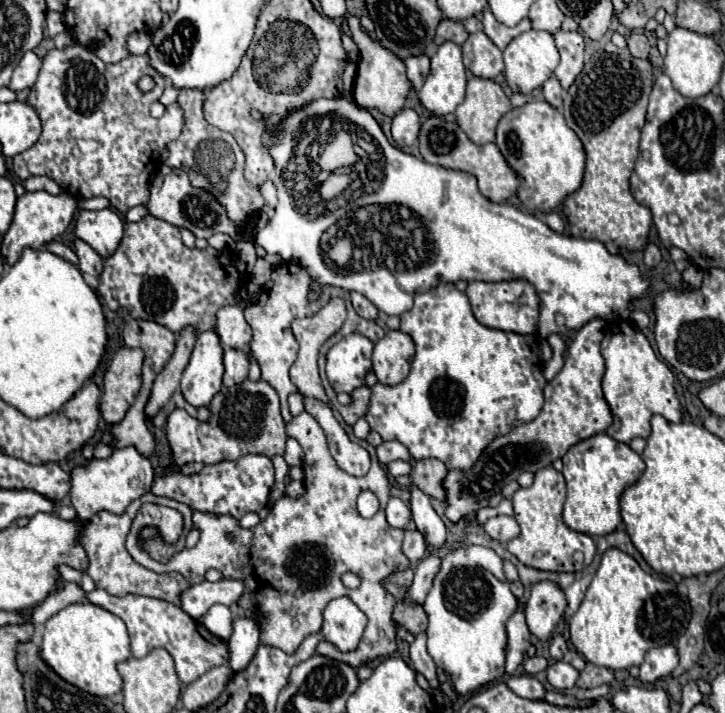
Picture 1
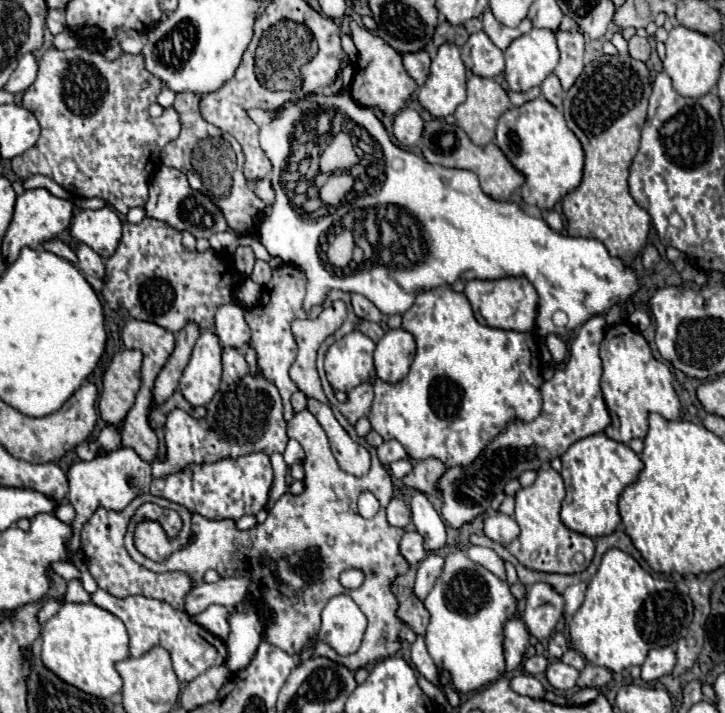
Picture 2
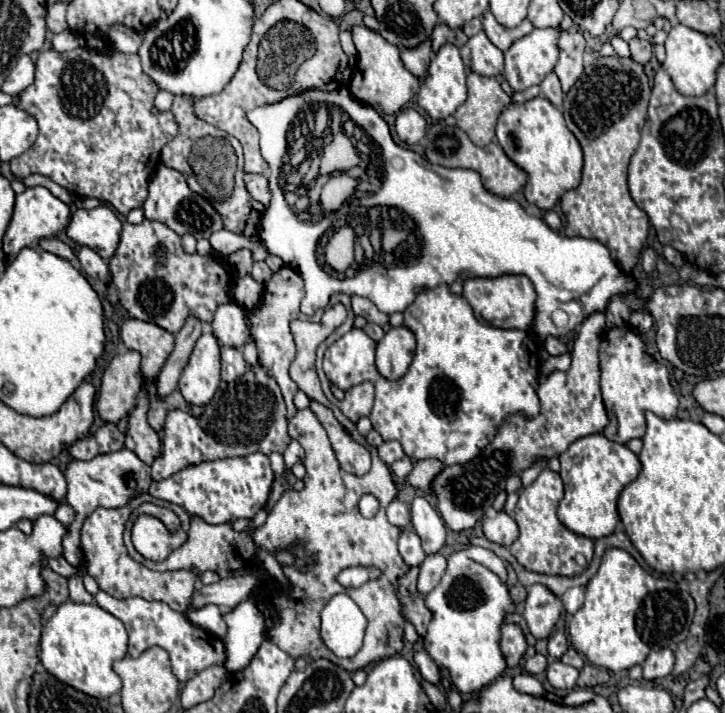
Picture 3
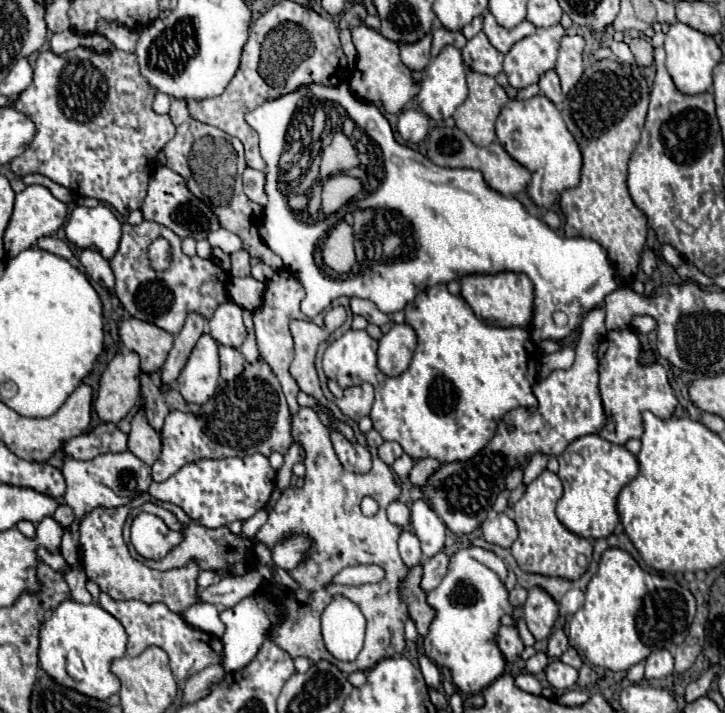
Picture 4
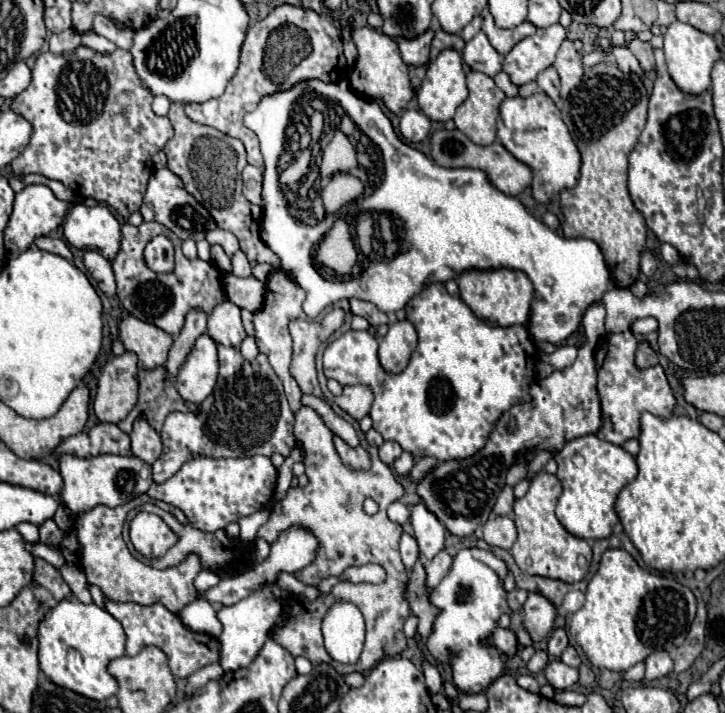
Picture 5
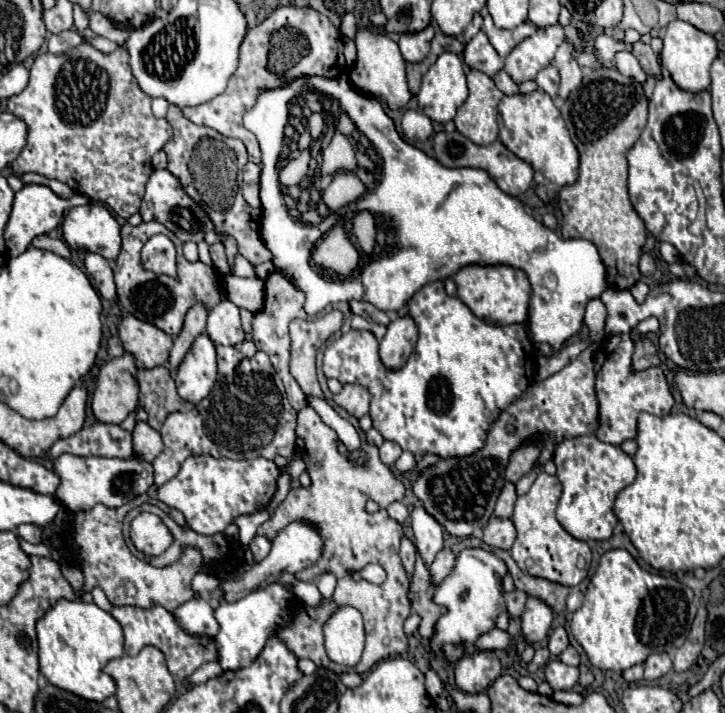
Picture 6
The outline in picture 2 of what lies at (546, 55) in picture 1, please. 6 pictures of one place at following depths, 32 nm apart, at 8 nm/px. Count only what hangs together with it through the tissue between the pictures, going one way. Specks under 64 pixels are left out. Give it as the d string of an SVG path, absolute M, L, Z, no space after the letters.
M532 28L504 50L504 60L504 76L510 90L528 92L534 86L540 86L558 64L556 34Z

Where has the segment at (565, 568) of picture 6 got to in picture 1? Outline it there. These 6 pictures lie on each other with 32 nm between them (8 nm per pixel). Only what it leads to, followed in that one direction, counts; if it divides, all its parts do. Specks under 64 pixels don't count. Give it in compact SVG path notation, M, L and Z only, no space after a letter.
M552 466L542 468L534 474L534 484L530 488L520 488L512 496L514 518L520 526L520 536L510 540L506 548L526 566L538 570L552 570L552 572L574 572L576 560L574 554L582 552L584 562L578 562L578 570L588 566L596 554L596 544L588 534L570 530L562 520L562 506L566 500L566 482L562 472L554 470Z

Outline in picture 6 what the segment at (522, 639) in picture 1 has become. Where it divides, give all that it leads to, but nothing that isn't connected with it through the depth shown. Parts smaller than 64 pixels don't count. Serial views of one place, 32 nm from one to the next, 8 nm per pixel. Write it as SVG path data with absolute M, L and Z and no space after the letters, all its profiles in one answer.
M492 628L484 636L480 636L476 644L480 644L480 648L486 648L486 650L508 650L512 646L512 636L506 630Z

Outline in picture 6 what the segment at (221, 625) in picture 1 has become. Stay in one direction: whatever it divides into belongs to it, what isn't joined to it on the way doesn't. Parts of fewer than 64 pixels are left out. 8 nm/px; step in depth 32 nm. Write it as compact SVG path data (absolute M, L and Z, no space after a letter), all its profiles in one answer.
M200 596L192 598L188 604L182 604L176 612L174 612L176 620L180 622L180 626L184 630L188 630L190 634L202 634L202 636L216 636L220 630L218 620L214 618L214 610L212 606L202 600Z

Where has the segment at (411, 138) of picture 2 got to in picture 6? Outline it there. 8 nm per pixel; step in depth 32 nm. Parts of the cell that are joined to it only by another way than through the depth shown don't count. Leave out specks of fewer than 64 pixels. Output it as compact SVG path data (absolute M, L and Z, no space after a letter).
M406 110L402 116L402 132L412 142L424 142L432 134L432 120L418 110Z

